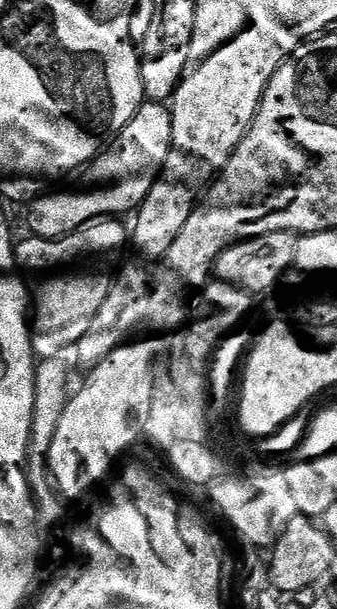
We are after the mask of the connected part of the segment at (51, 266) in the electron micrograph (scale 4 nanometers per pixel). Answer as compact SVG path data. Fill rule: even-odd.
M96 221L59 239L30 237L18 244L18 262L35 274L31 343L40 360L55 359L70 347L71 350L78 348L81 337L89 333L101 305L109 297L113 275L107 272L107 254L122 245L123 231L105 224Z

